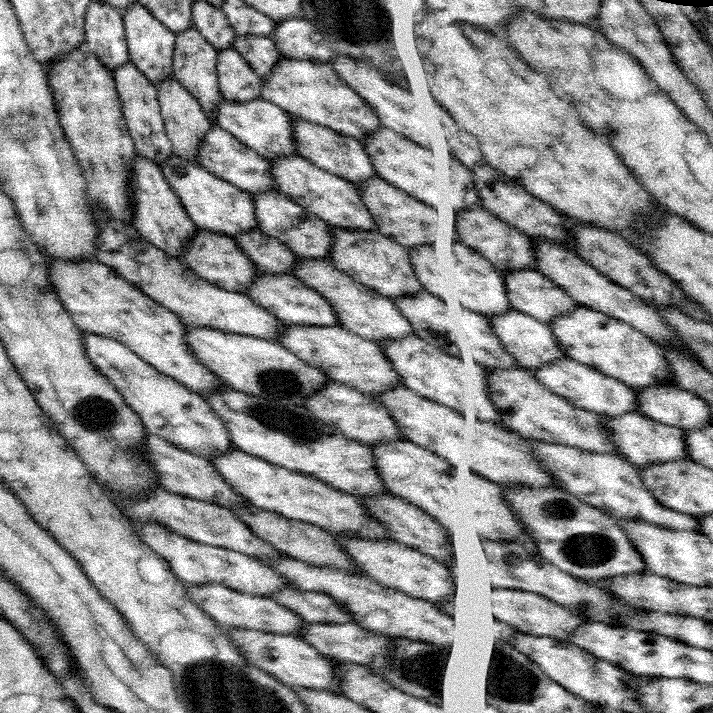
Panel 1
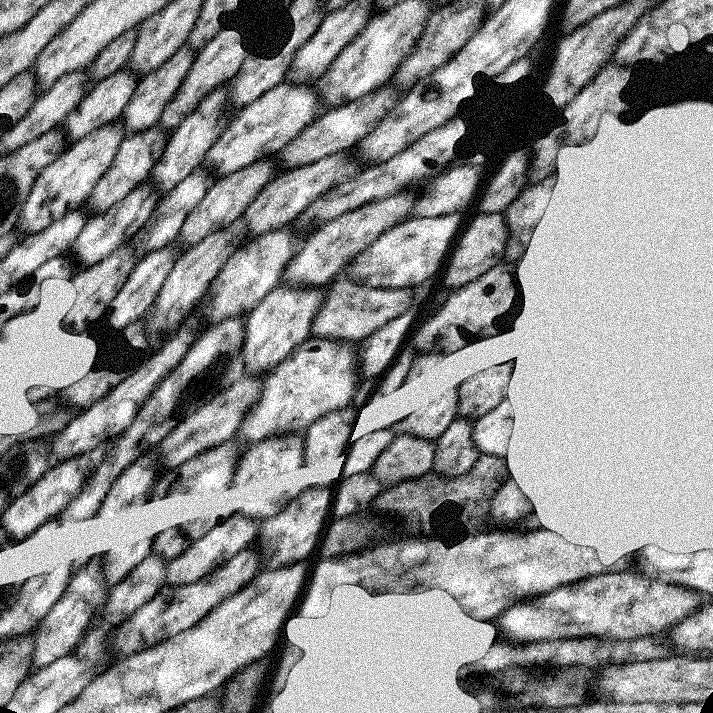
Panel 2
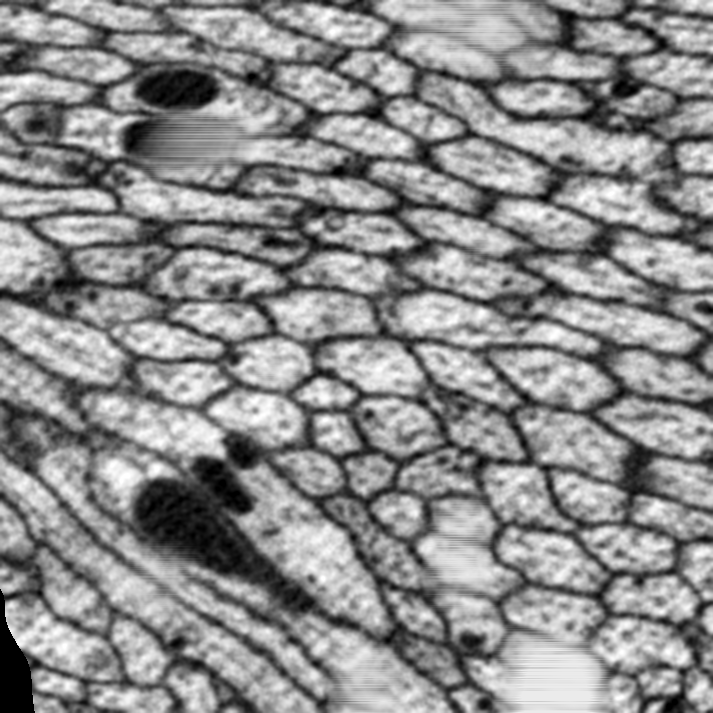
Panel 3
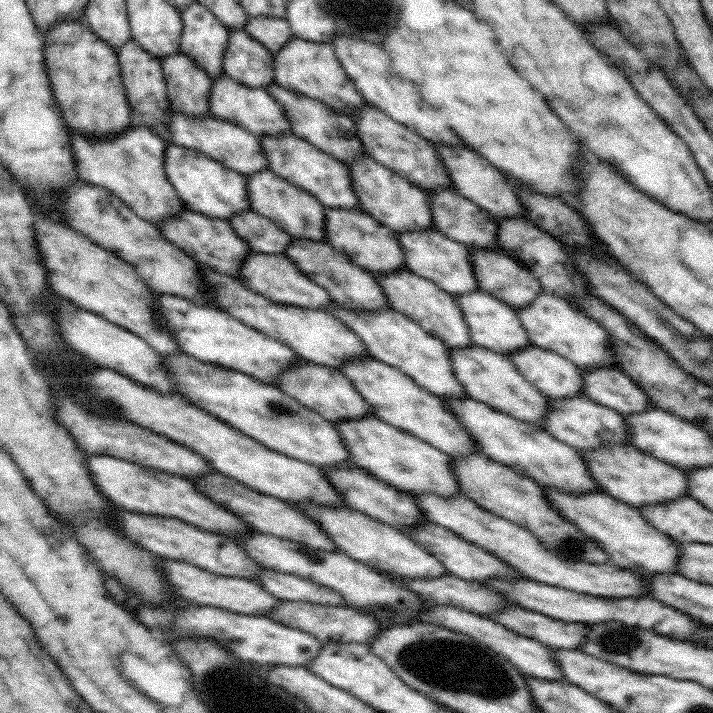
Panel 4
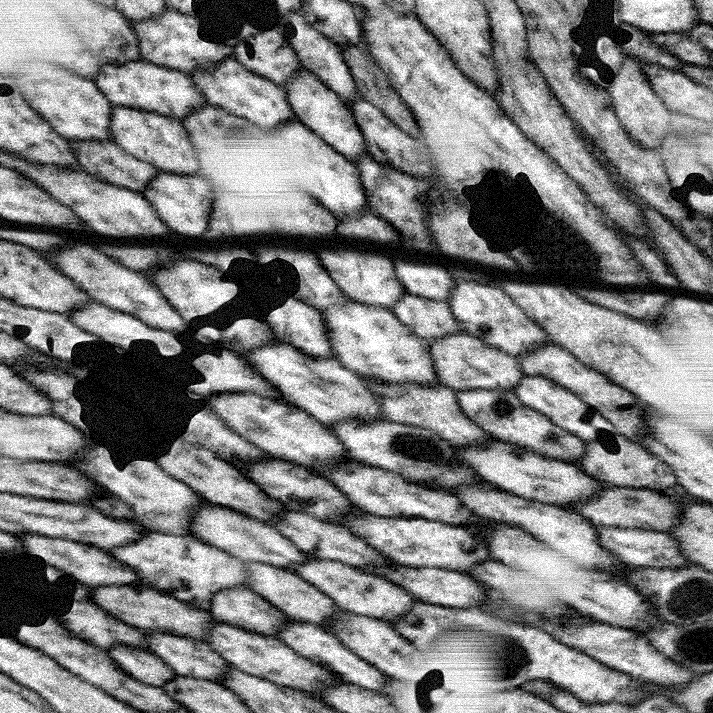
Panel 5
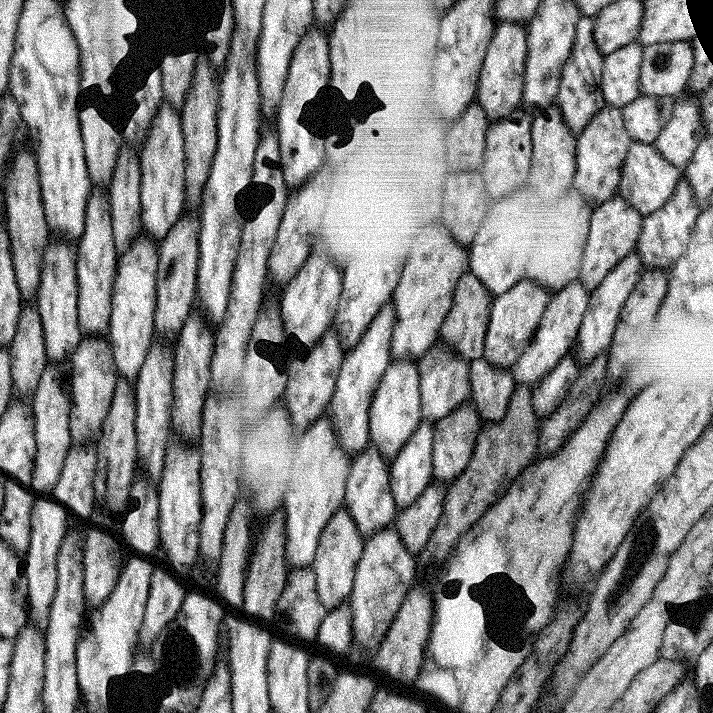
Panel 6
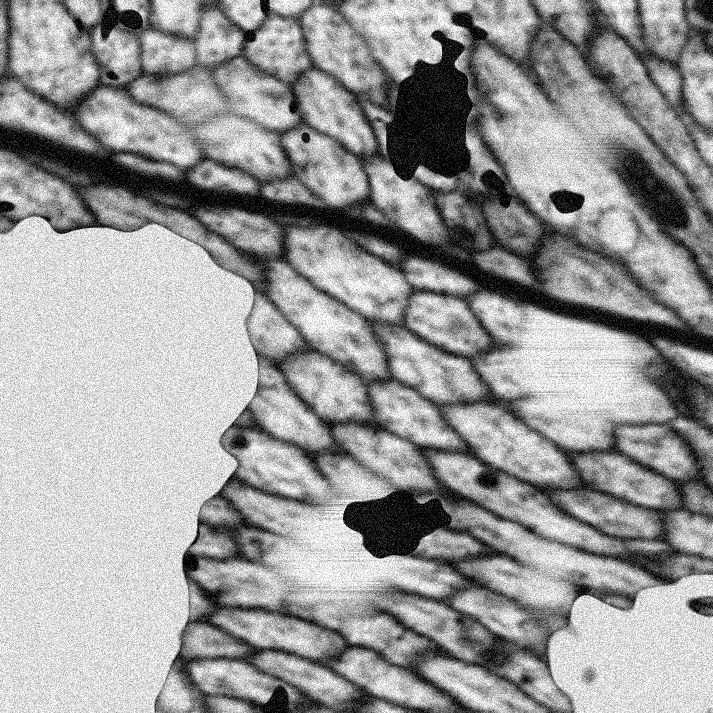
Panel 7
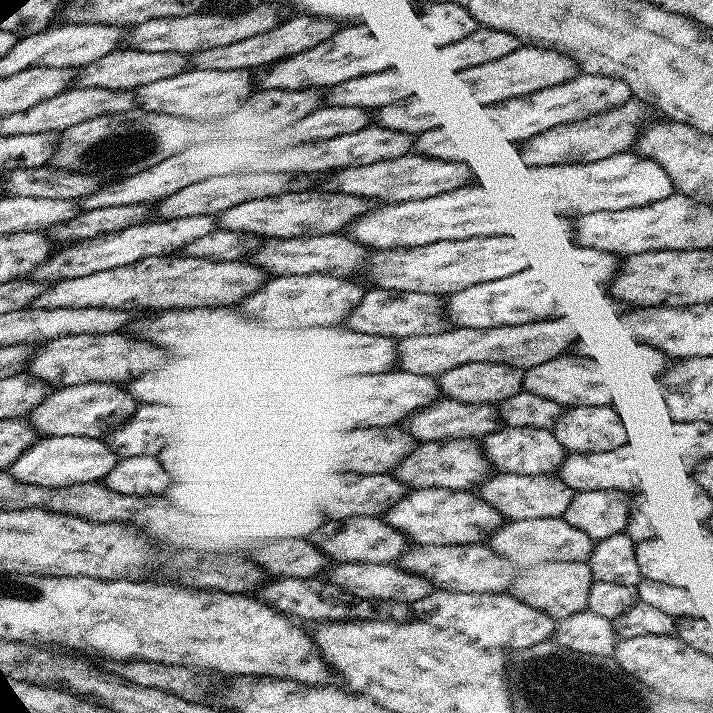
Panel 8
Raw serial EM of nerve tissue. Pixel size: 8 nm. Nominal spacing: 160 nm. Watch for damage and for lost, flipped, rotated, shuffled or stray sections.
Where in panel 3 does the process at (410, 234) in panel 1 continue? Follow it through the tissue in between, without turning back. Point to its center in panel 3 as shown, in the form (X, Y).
(567, 619)

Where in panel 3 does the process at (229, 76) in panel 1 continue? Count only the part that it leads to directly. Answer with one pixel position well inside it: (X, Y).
(620, 700)

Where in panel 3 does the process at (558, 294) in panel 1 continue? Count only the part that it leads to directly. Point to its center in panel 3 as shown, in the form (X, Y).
(403, 515)

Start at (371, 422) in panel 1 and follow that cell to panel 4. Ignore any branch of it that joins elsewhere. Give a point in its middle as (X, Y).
(327, 391)

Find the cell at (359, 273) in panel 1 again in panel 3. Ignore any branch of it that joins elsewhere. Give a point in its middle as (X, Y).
(548, 558)

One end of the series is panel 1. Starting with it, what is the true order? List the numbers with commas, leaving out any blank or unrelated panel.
1, 4, 8, 7, 6, 2, 5, 3

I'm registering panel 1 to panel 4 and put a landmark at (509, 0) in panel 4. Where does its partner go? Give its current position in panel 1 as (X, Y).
(518, 0)

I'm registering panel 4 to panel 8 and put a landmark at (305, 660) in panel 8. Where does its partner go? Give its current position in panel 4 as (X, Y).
(547, 127)

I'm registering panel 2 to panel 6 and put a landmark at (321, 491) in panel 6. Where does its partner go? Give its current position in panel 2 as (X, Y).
(262, 427)

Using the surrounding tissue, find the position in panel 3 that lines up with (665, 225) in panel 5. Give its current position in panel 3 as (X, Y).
(86, 569)

